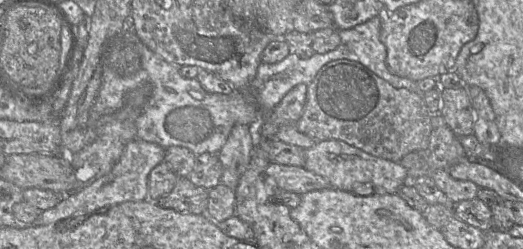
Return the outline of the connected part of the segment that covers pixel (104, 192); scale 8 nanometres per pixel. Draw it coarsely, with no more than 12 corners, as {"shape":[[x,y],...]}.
{"shape":[[127,143],[108,174],[64,194],[32,225],[84,219],[148,199],[165,149]]}

